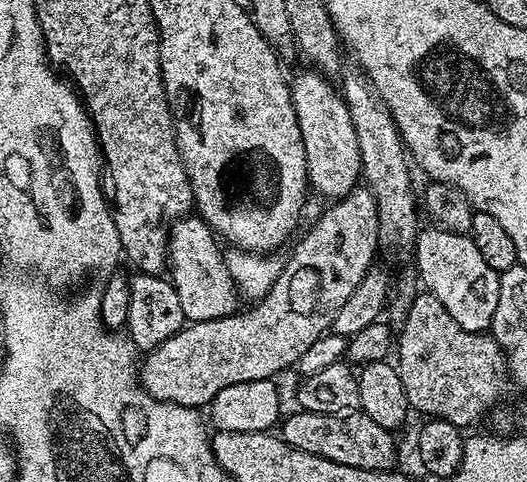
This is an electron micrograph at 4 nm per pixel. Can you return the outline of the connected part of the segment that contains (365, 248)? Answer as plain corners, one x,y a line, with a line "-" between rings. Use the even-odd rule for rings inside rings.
364,185
355,186
342,199
331,202
327,207
329,208
295,245
291,258
285,260
272,289
264,298
253,304
252,309
242,313
238,311
228,318
206,324
187,324
141,360
140,386
153,399
195,409
201,408
200,405
207,406
216,393
220,393
228,385
243,384
245,381
271,380
275,378
276,373
288,367
293,368
312,343
331,328
340,306
348,301
373,266
374,255
380,247
379,215
377,203
368,187
-
225,335
229,335
228,341
234,347
216,345
216,338
222,339

